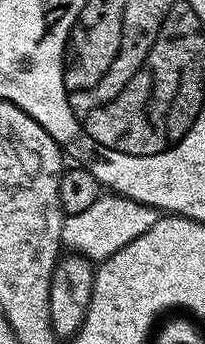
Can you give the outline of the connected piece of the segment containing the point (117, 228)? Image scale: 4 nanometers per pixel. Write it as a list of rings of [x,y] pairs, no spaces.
[[[104,193],[95,204],[83,213],[65,216],[61,229],[61,244],[75,254],[83,255],[87,259],[102,263],[113,256],[126,244],[130,244],[136,237],[143,236],[148,229],[156,225],[162,217],[161,212],[142,202],[132,201],[123,195]]]

